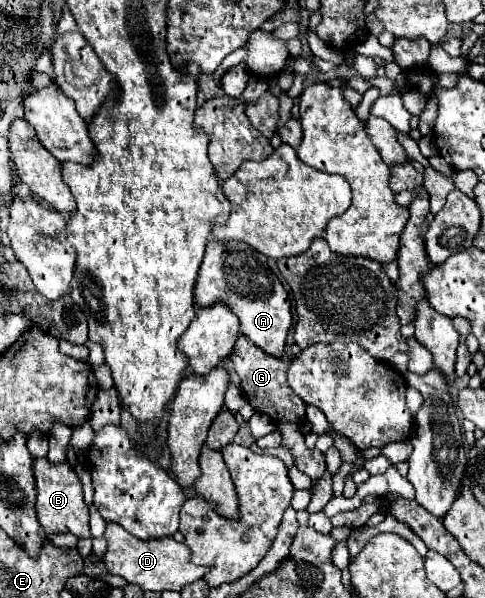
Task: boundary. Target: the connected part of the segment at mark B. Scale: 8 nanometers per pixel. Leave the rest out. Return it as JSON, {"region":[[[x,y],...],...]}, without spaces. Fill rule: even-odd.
{"region":[[[36,459],[34,475],[36,475],[36,487],[38,487],[36,513],[44,531],[46,533],[72,533],[78,539],[92,539],[88,505],[84,503],[84,497],[82,497],[82,483],[72,471],[72,467],[68,463],[54,465],[48,459]]]}

